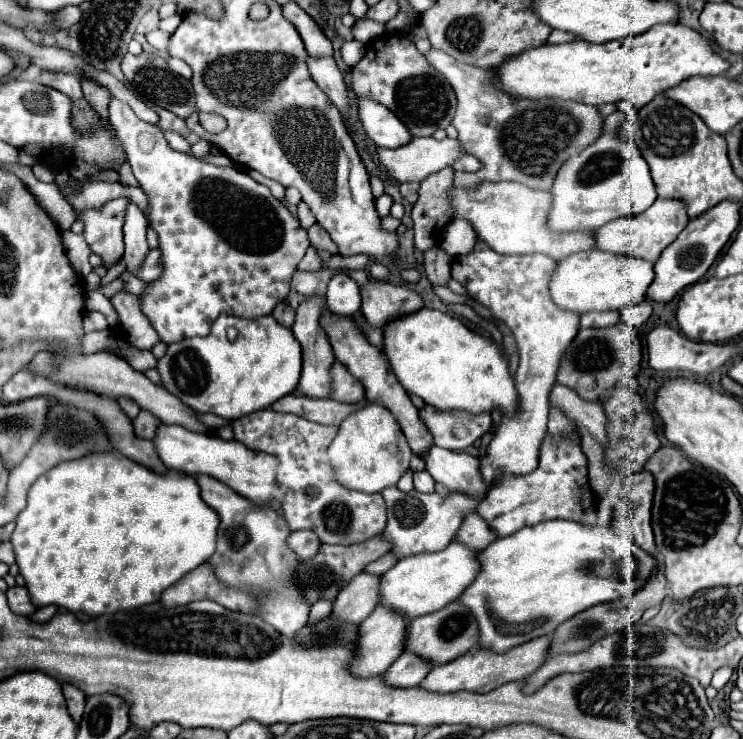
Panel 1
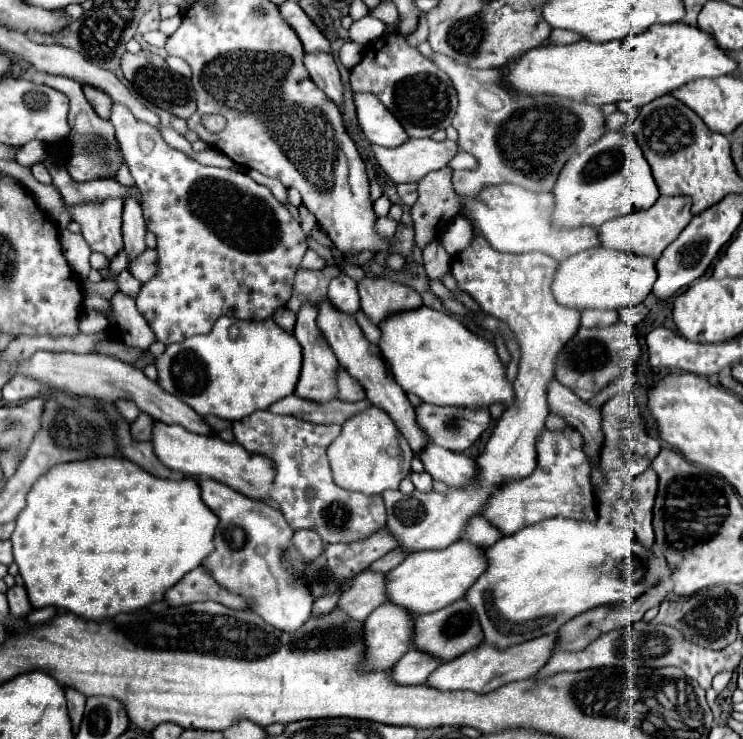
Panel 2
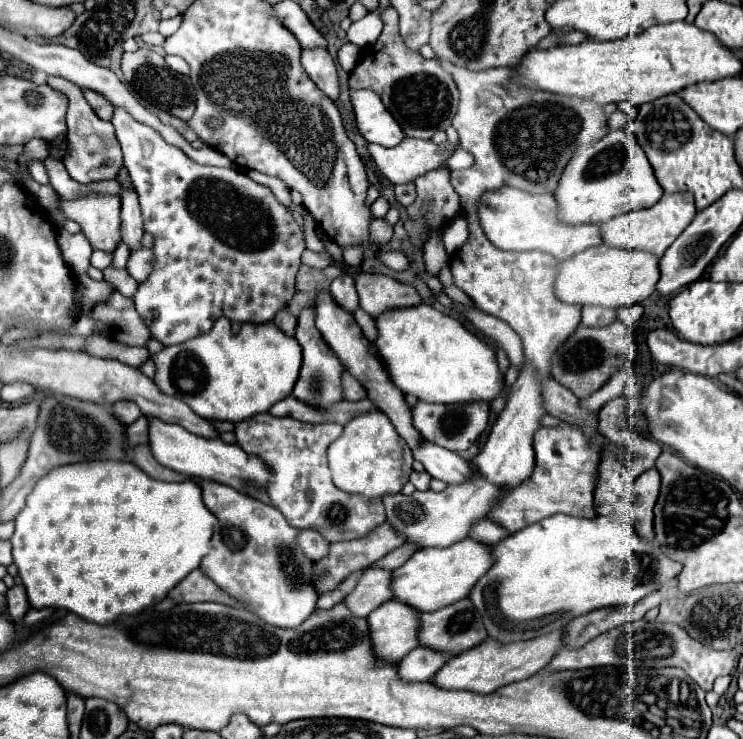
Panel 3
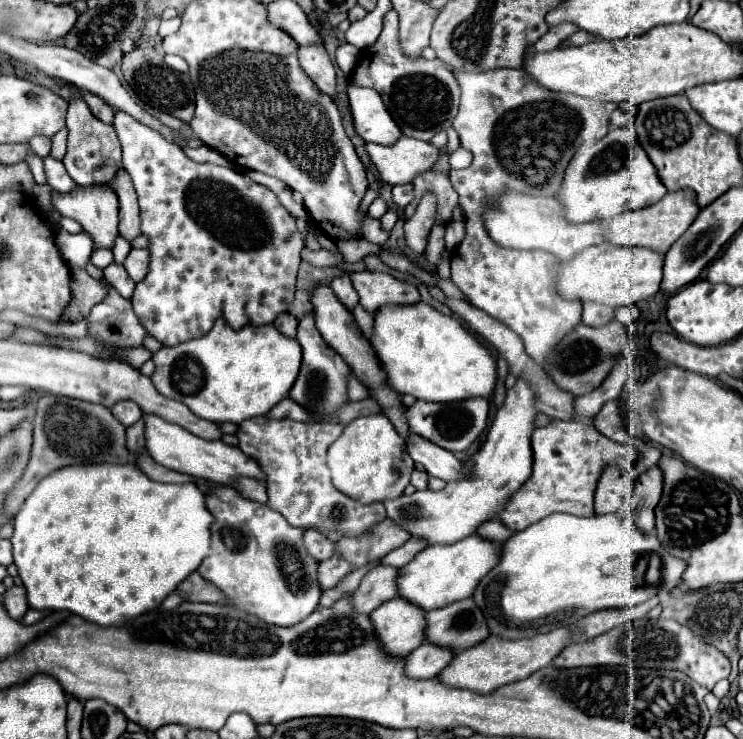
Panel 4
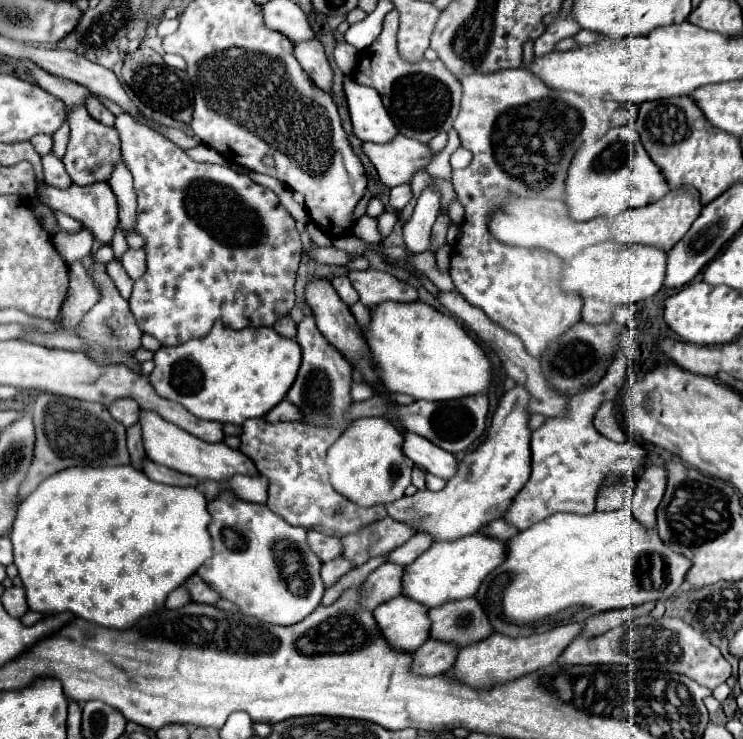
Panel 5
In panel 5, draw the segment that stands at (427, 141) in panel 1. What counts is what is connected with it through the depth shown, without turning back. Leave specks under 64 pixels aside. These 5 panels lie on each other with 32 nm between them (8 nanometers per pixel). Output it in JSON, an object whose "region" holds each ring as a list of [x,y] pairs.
{"region":[[[400,134],[388,144],[364,142],[362,150],[376,166],[382,184],[388,188],[408,184],[412,176],[420,170],[426,170],[430,160],[436,156],[428,144],[420,144],[418,140]]]}

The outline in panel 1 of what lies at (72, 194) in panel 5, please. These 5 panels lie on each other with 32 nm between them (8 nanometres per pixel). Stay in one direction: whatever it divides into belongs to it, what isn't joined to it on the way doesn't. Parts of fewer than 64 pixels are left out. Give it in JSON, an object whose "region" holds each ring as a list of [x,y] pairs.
{"region":[[[118,198],[108,202],[100,210],[78,212],[78,220],[84,222],[84,238],[90,244],[92,252],[98,254],[104,262],[104,268],[110,270],[122,260],[124,254],[124,210],[128,208],[130,198]]]}

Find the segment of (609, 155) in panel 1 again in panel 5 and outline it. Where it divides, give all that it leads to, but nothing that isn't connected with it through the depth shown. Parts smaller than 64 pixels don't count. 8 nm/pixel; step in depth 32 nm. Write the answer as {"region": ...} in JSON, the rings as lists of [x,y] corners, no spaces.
{"region":[[[626,124],[620,128],[608,130],[600,140],[590,142],[590,144],[582,144],[576,150],[576,156],[572,158],[572,164],[570,164],[568,176],[566,176],[566,184],[564,184],[564,204],[568,204],[568,216],[572,216],[572,220],[588,222],[598,216],[614,218],[624,210],[652,204],[652,202],[664,198],[666,192],[670,192],[670,186],[666,184],[660,168],[646,154],[632,124]]]}

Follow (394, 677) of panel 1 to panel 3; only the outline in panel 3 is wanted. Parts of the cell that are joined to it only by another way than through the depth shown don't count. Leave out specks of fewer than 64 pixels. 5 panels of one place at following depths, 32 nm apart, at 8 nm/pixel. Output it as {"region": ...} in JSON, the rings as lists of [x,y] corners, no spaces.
{"region":[[[418,646],[398,662],[398,674],[404,682],[426,682],[446,660],[442,654]]]}

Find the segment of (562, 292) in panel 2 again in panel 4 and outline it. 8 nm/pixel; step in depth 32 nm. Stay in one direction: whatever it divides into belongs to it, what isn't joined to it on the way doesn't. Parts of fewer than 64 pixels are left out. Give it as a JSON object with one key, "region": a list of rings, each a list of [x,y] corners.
{"region":[[[602,242],[582,250],[572,260],[562,262],[556,288],[564,300],[588,300],[608,304],[612,308],[632,306],[658,292],[658,284],[662,280],[662,258],[662,254],[646,248],[624,248]]]}

